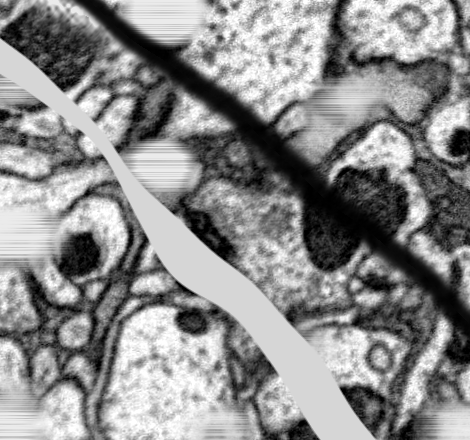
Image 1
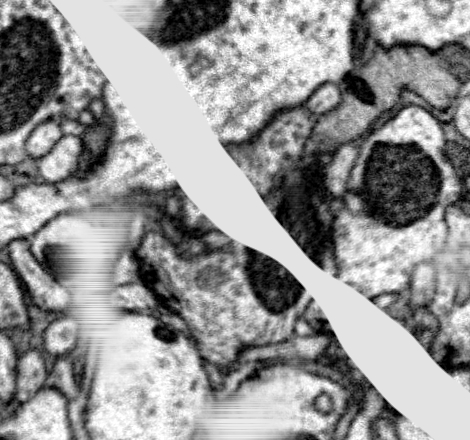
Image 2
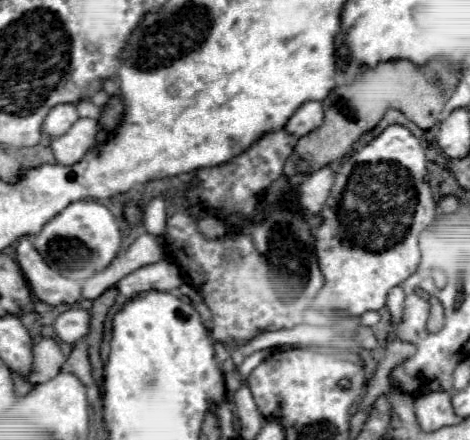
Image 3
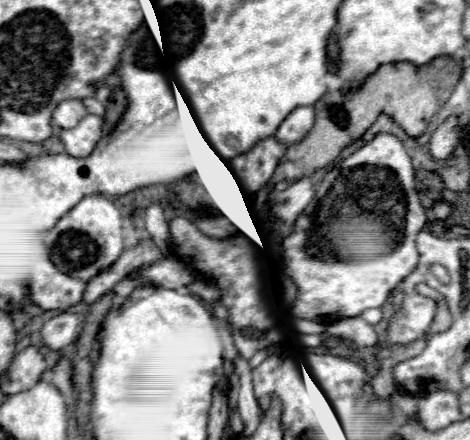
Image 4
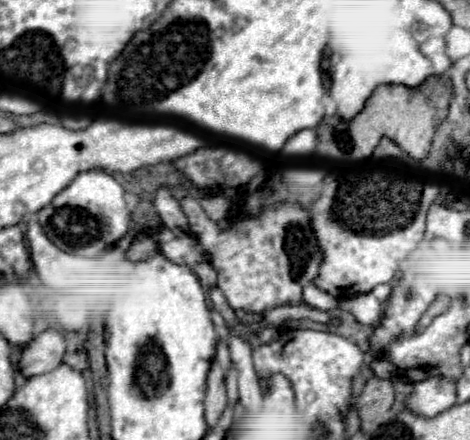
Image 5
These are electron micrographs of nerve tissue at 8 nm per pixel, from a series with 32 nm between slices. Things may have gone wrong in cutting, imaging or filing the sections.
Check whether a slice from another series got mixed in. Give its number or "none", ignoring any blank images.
none

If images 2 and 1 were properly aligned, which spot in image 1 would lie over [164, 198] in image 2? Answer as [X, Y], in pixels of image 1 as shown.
[225, 147]

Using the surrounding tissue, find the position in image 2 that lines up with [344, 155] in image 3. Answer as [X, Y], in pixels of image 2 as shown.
[364, 136]

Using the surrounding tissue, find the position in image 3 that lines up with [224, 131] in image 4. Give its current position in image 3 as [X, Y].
[227, 130]

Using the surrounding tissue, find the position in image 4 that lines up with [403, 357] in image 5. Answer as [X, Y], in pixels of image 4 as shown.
[402, 374]

